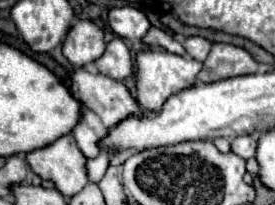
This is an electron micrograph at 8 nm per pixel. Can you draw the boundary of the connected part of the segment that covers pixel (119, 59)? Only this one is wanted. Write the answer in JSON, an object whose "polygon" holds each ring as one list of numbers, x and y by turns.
{"polygon":[[113,38,107,44,105,54,95,62,95,66,103,76,109,76,113,80,123,80,135,72,129,48,121,38]]}

